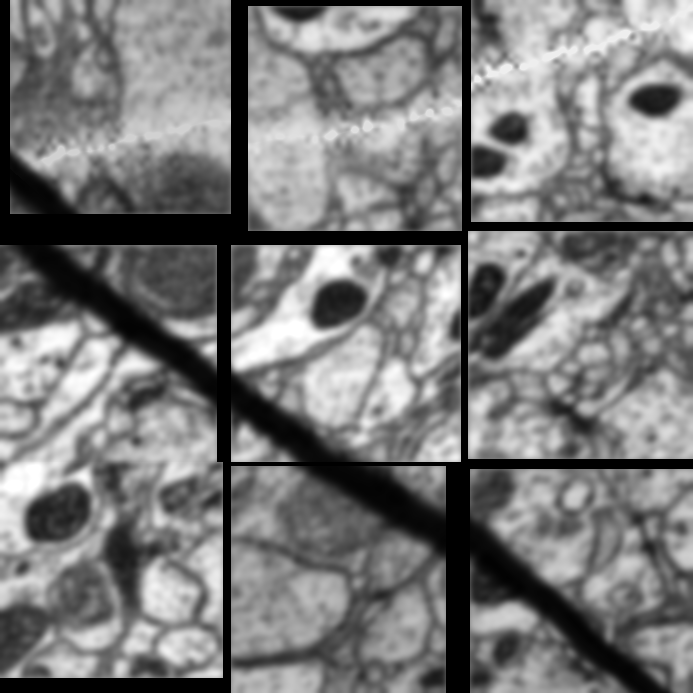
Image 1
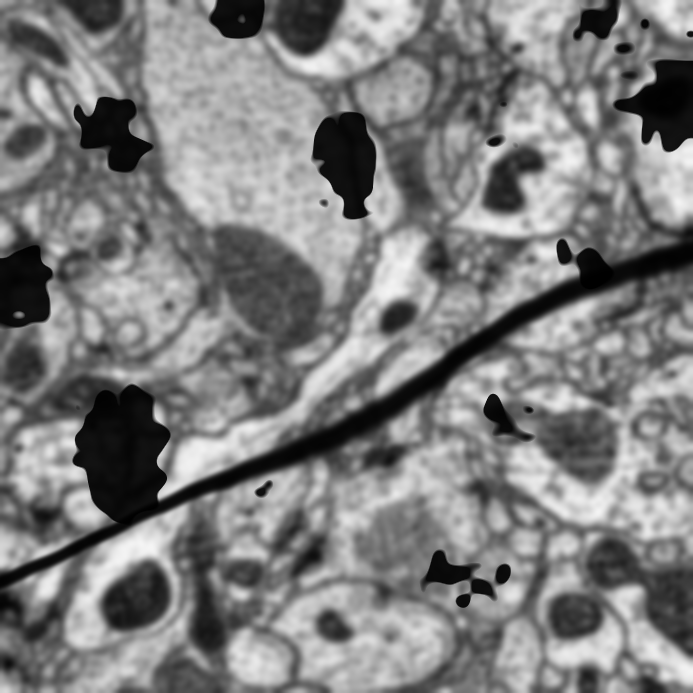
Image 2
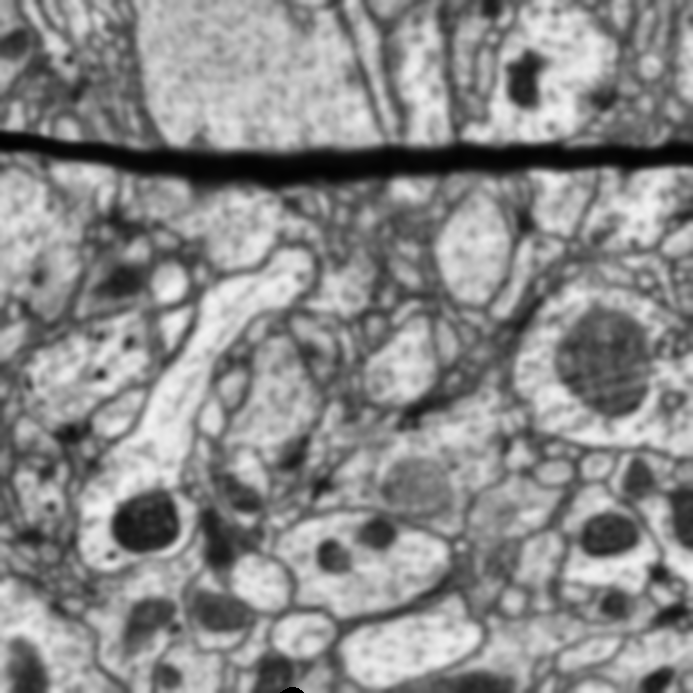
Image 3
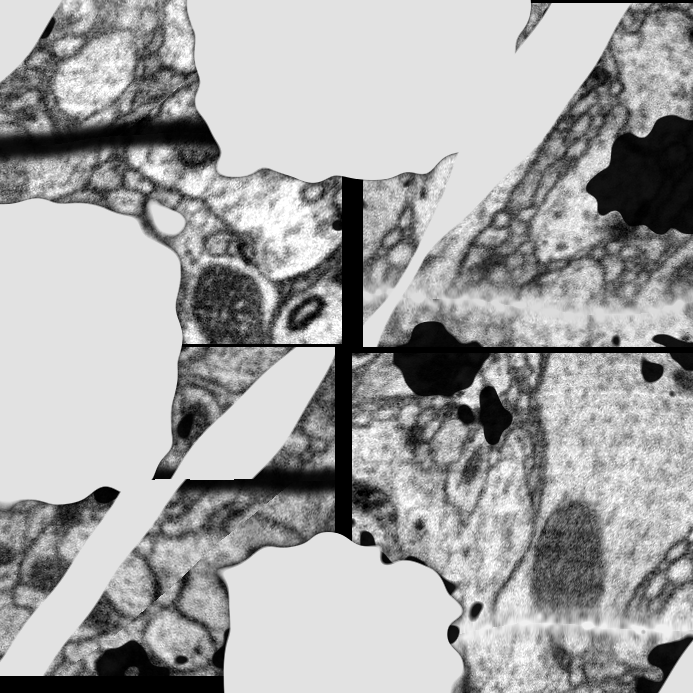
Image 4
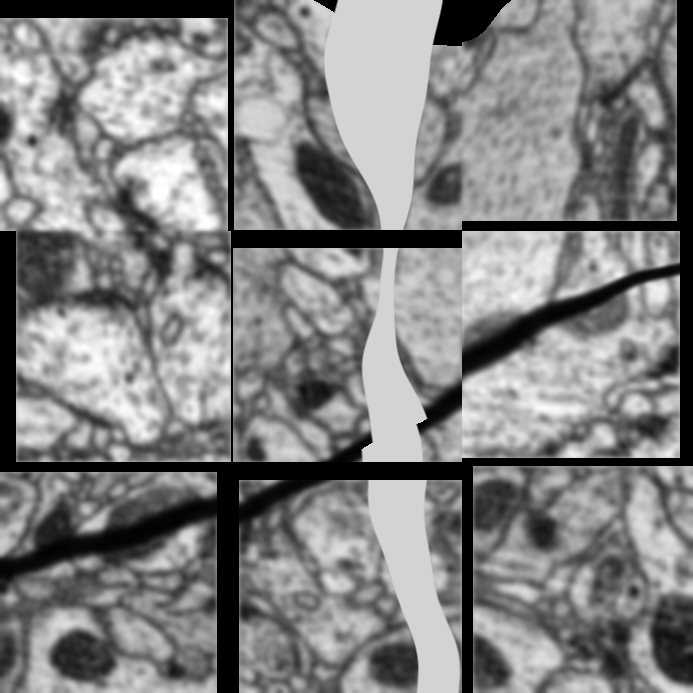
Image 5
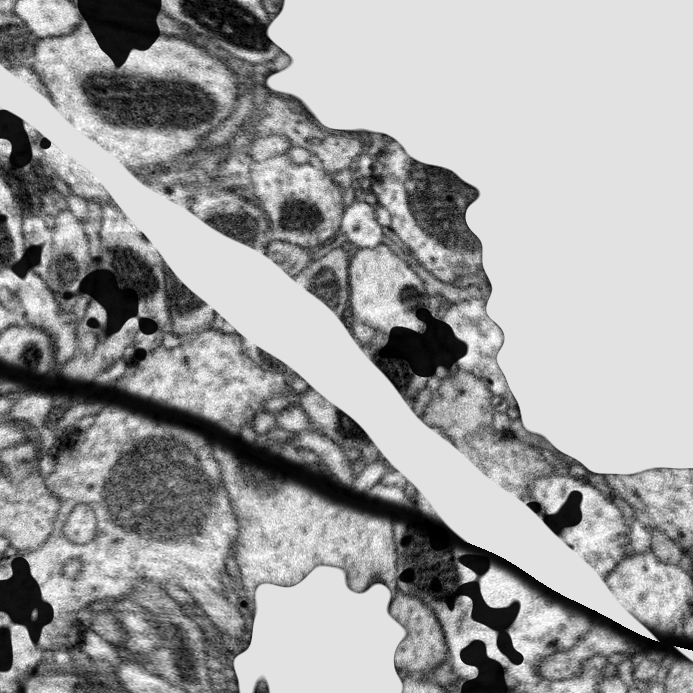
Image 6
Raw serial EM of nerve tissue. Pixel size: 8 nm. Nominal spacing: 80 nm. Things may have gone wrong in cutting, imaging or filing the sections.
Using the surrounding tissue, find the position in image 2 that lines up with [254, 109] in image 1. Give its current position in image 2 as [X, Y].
[287, 143]

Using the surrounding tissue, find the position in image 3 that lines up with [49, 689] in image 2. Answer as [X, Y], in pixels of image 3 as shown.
[73, 600]

